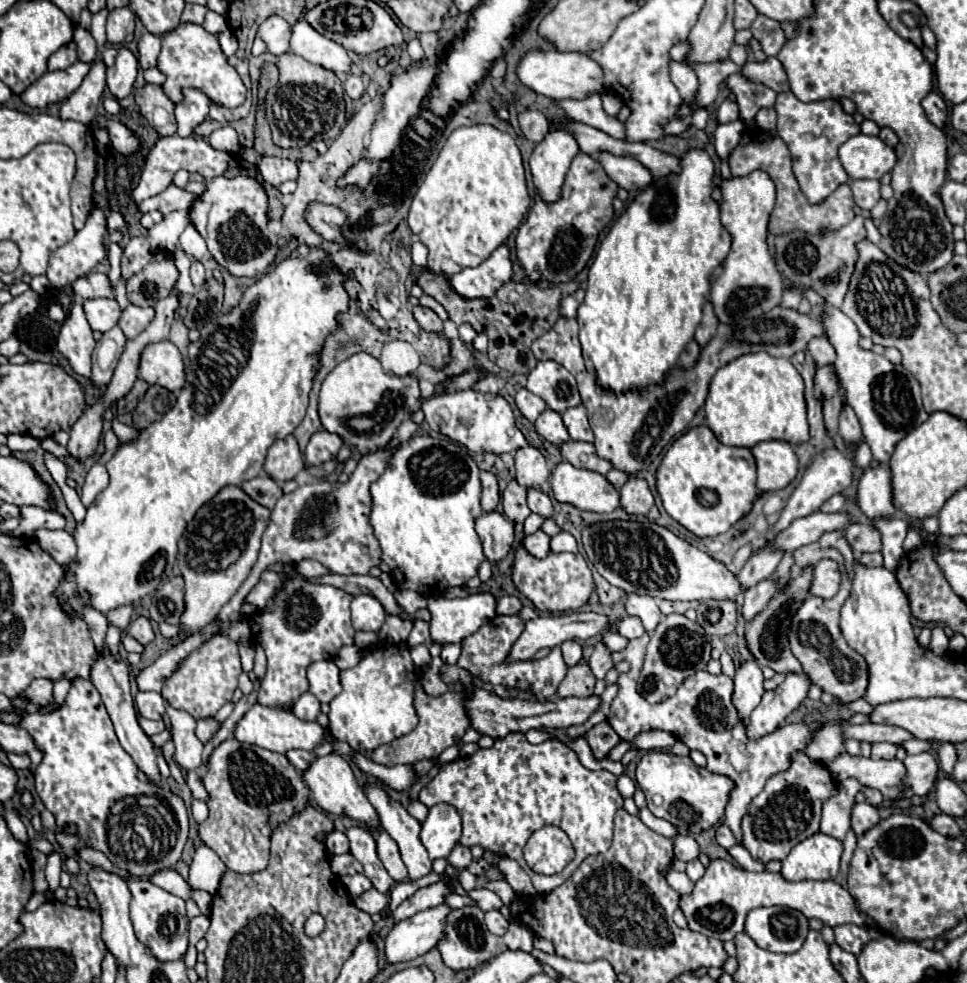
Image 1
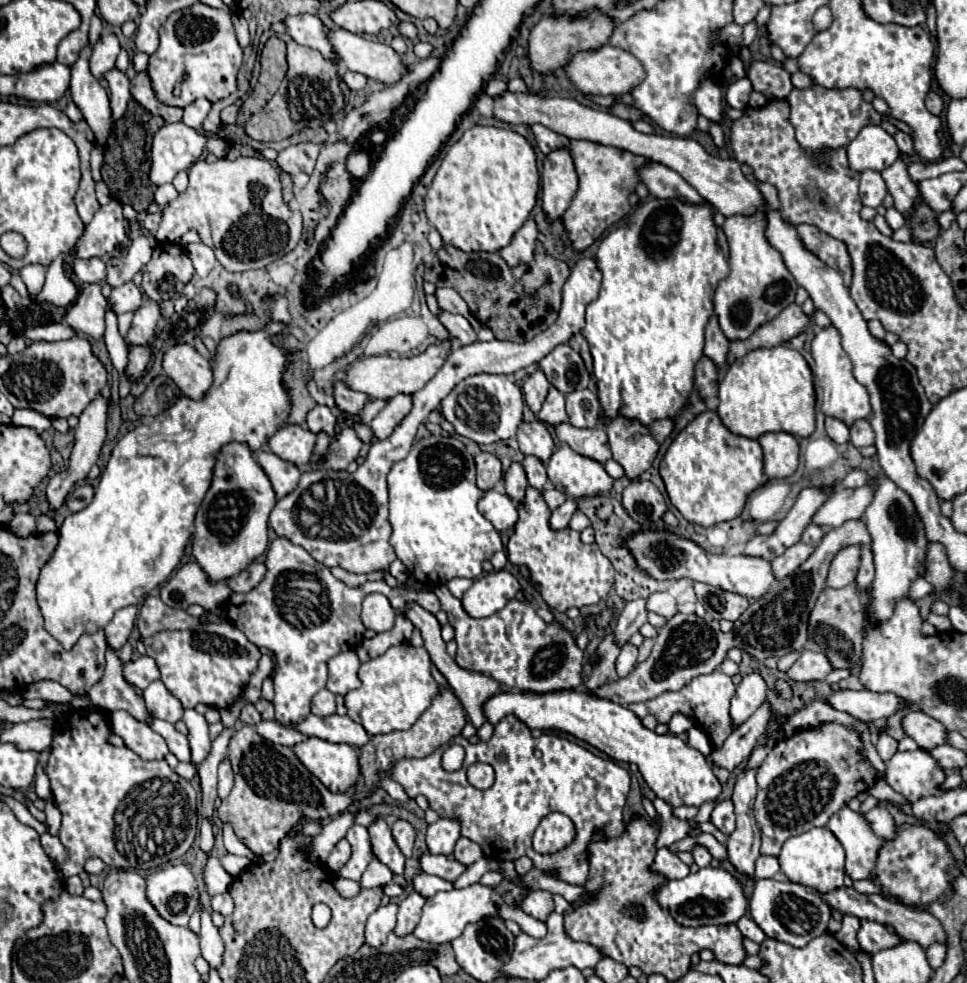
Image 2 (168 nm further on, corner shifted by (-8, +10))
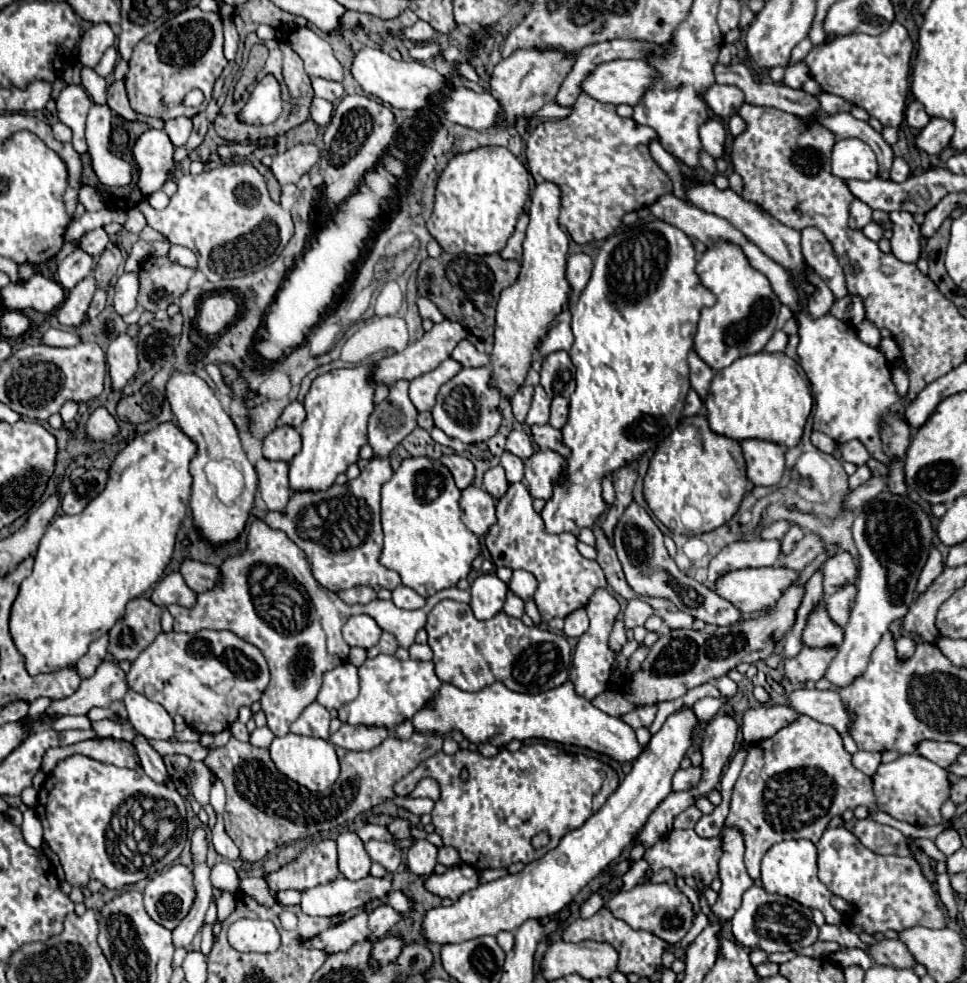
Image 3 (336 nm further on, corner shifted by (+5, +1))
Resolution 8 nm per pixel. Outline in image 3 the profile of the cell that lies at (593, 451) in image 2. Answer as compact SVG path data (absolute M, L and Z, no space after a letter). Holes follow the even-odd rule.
M545 424L545 426L531 426L531 434L533 434L533 440L539 444L541 450L553 450L553 452L559 452L563 458L569 458L571 456L571 450L563 444L563 438L561 438L561 432L555 430L553 426Z

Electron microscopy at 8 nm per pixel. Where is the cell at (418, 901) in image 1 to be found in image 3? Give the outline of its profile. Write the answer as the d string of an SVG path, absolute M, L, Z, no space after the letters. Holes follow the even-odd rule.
M389 934L383 940L377 940L373 944L373 960L375 960L375 964L385 964L385 962L391 962L393 958L397 958L403 944L405 942L403 942L403 938L399 934Z

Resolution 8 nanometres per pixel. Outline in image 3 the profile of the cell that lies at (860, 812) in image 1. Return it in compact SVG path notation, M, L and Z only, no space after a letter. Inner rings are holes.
M869 818L857 820L853 834L861 840L863 846L873 850L875 854L897 854L897 856L911 856L909 840L895 828L877 824Z

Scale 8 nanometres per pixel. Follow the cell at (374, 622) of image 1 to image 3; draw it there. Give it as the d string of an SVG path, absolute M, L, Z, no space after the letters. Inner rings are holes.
M367 614L351 616L343 626L345 642L349 646L359 646L359 648L365 648L365 650L379 642L381 632L383 630L377 626L377 622Z

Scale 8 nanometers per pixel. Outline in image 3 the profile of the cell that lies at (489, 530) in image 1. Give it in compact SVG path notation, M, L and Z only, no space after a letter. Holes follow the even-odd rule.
M469 486L461 492L461 510L461 520L477 536L485 536L489 528L497 522L495 500L481 488Z

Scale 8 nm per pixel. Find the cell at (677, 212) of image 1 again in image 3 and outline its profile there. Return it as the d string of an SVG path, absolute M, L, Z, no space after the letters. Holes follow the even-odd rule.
M657 218L627 226L621 234L609 236L595 256L591 280L571 308L575 342L569 356L577 368L577 388L569 398L569 420L561 428L563 442L571 448L571 458L565 464L563 484L555 488L553 498L541 512L549 534L577 534L581 528L591 528L605 510L601 478L625 462L637 460L677 428L689 392L687 354L693 348L699 312L703 306L715 304L713 292L707 290L697 276L695 264L691 238Z

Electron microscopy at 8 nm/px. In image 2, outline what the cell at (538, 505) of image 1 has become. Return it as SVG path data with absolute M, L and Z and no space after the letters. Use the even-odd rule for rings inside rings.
M524 457L522 461L522 467L526 471L526 477L528 477L528 483L532 487L536 487L538 491L544 489L544 483L548 481L548 475L546 475L546 467L542 461L538 461L538 457Z

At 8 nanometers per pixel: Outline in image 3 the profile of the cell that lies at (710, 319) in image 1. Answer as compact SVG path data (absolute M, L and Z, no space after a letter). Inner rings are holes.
M695 350L689 352L689 368L691 368L691 388L697 390L697 394L705 400L705 394L709 392L709 384L713 380L713 370L697 356Z

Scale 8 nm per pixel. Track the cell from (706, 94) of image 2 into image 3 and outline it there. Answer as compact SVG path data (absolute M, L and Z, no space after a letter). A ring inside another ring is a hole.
M707 120L699 126L699 136L703 148L713 156L719 158L723 156L723 146L725 146L725 128L717 120Z

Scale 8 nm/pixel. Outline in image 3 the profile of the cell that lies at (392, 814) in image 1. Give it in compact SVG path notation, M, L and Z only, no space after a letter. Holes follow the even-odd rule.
M467 864L449 868L445 874L431 874L425 878L425 888L431 894L437 894L441 898L447 896L451 900L457 900L461 894L465 894L465 890L473 890L477 884L477 872Z

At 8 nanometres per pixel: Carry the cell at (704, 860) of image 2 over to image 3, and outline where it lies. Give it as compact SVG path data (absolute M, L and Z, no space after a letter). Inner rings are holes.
M671 830L657 844L647 848L645 860L649 862L649 872L659 868L671 868L677 876L695 876L699 888L703 884L711 884L717 878L717 862L721 856L721 838L701 838L695 830Z

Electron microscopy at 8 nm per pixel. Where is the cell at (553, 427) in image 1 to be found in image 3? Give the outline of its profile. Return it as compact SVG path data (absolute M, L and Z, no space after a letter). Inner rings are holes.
M535 386L533 402L531 402L531 408L529 408L525 424L529 424L529 426L547 424L549 422L549 406L551 406L551 398L545 394L545 390L541 386Z

